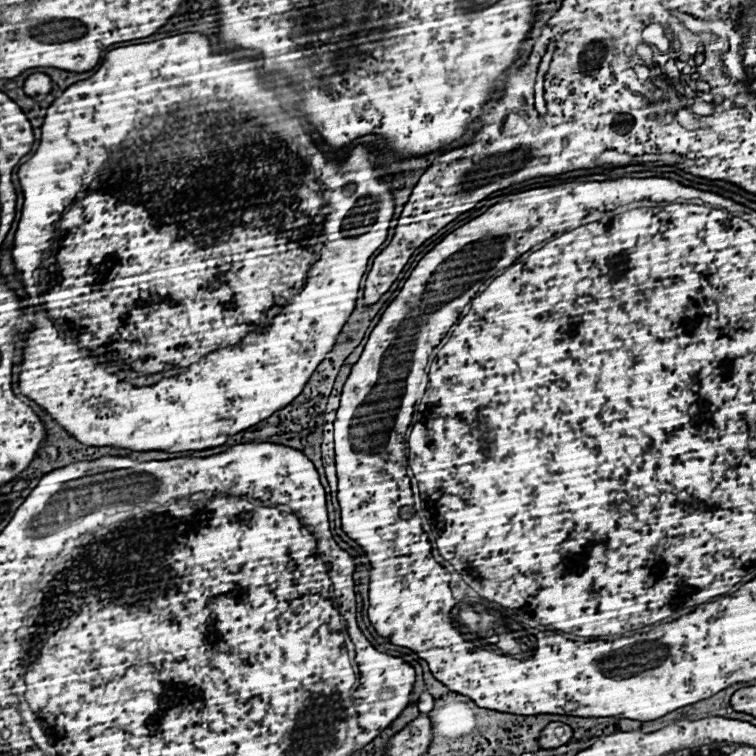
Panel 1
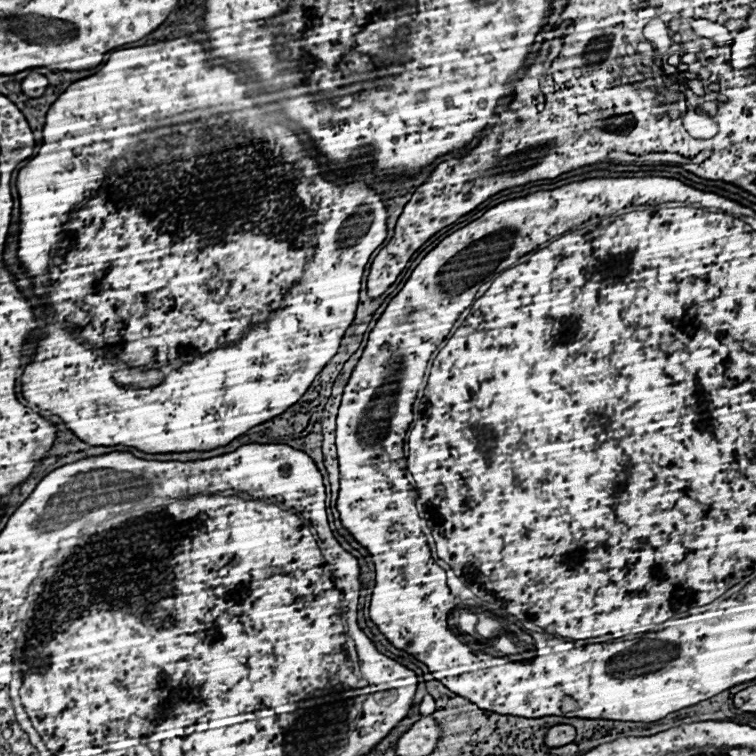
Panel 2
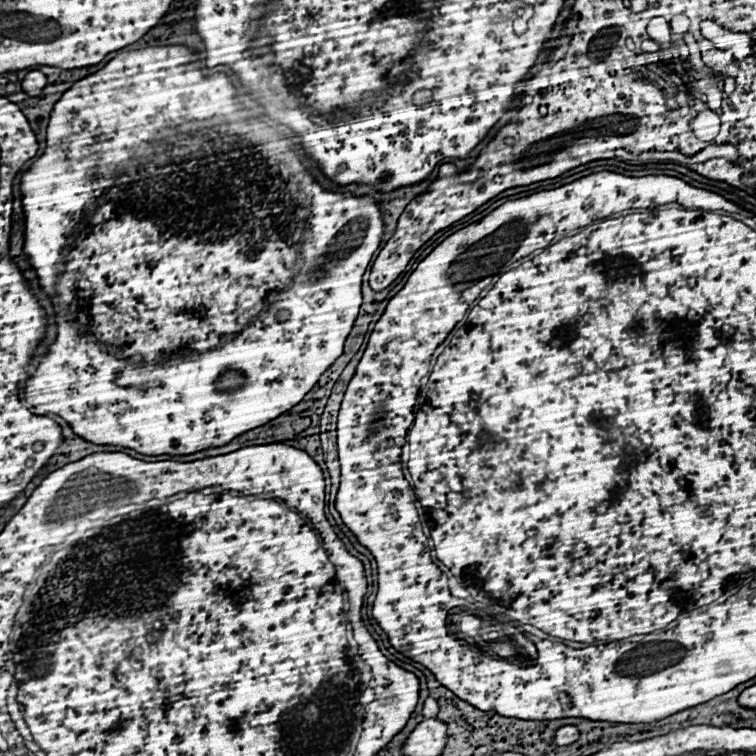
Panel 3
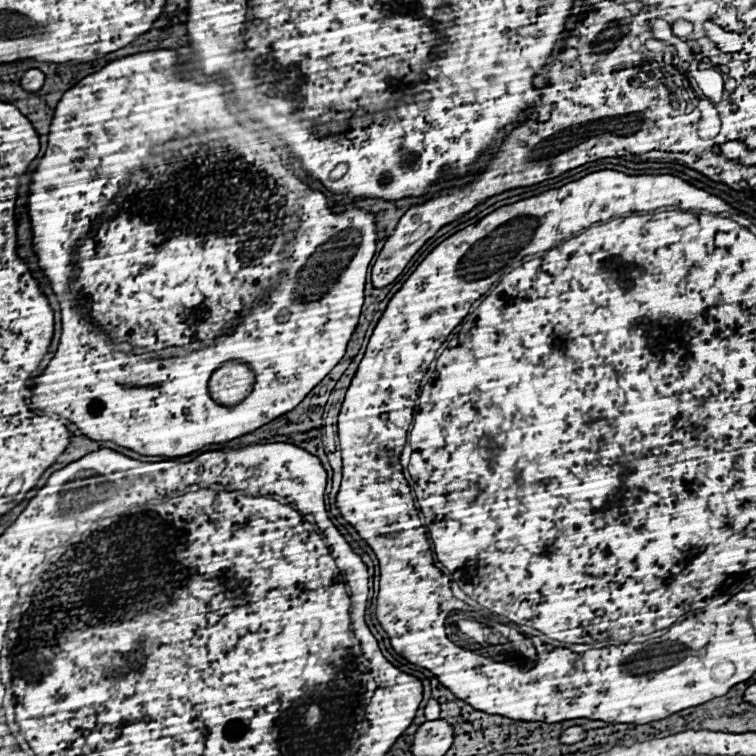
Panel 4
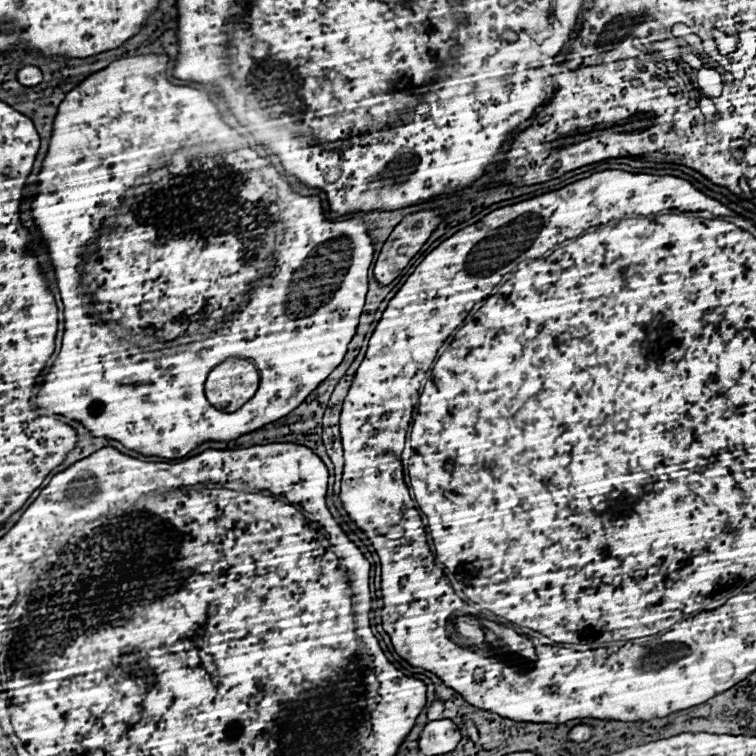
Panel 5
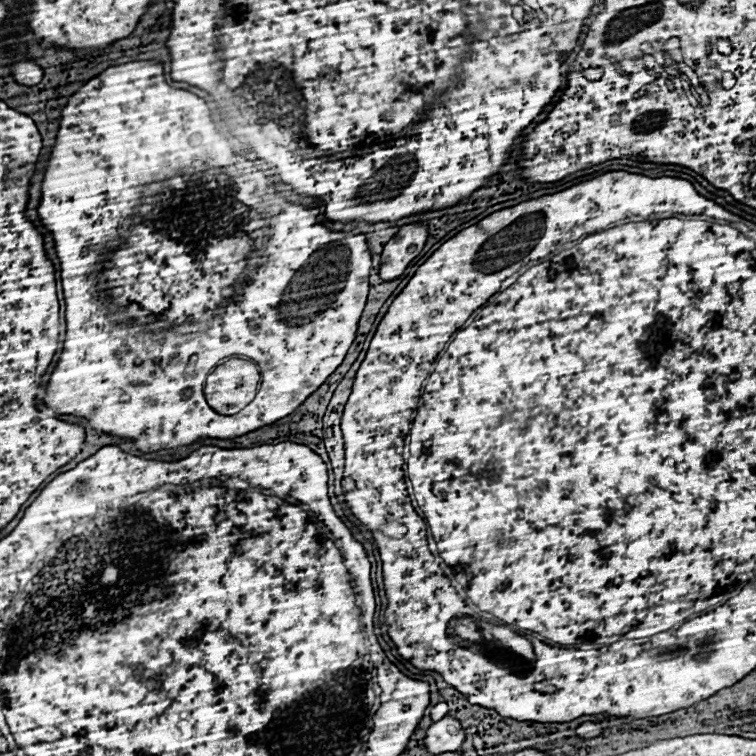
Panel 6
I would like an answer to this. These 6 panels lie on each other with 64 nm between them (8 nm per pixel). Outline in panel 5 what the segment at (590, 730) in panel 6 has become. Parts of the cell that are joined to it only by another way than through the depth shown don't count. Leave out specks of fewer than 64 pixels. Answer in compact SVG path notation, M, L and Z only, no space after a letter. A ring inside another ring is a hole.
M580 724L580 726L574 726L568 734L568 740L574 740L574 742L586 742L592 738L592 732L594 728L588 726L588 724Z

